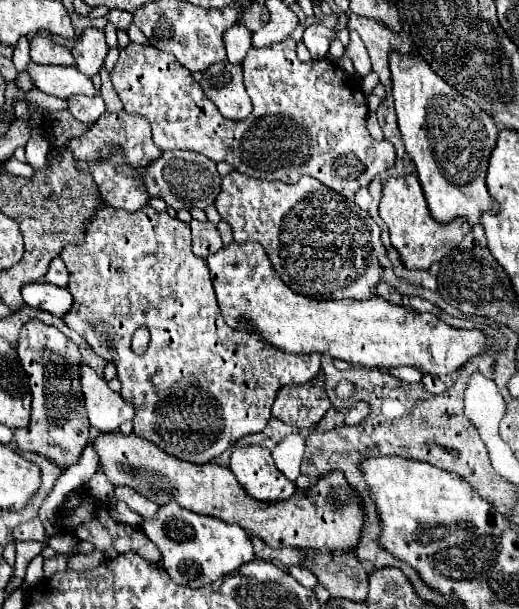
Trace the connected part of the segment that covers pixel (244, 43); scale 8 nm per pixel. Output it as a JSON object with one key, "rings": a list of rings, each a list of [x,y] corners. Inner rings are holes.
{"rings":[[[242,24],[232,26],[226,36],[224,36],[224,44],[226,44],[226,52],[228,52],[228,62],[232,64],[240,64],[250,48],[250,30]]]}

